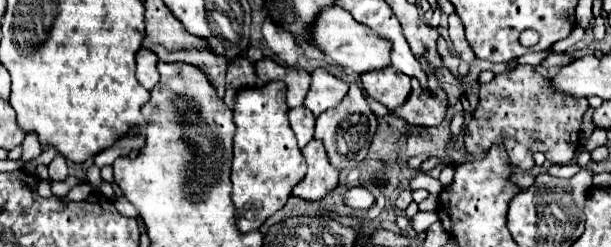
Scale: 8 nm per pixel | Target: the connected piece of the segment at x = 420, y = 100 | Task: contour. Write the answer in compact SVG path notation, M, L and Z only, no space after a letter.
M420 60L420 64L428 74L430 88L424 92L420 88L420 84L416 80L412 80L412 94L400 108L394 110L394 114L412 125L432 127L444 120L446 110L448 110L448 100L446 100L444 90L438 84L434 72L430 70L430 66L424 60Z

